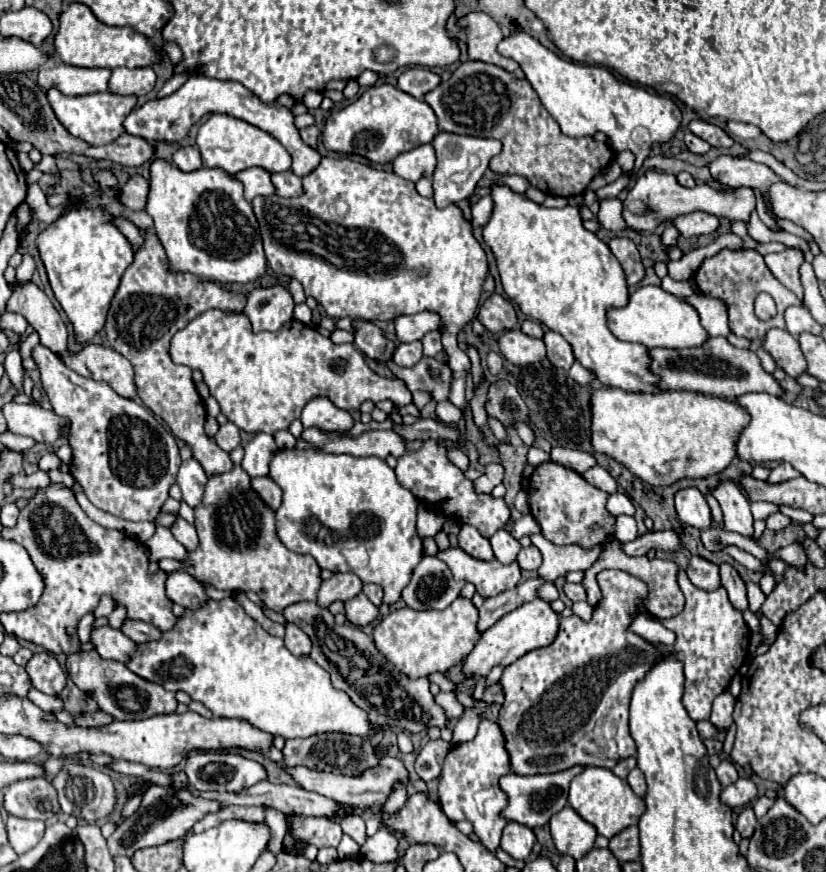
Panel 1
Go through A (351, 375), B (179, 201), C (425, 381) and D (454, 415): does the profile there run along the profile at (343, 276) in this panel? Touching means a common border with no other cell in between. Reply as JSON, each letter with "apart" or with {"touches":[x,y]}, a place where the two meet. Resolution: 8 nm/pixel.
{"A":"apart","B":{"touches":[260,235]},"C":{"touches":[451,379]},"D":{"touches":[455,405]}}

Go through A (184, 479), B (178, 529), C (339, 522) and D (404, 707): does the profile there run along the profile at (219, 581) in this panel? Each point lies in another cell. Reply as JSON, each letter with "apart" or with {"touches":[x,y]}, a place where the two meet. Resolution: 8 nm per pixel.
{"A":{"touches":[203,492]},"B":{"touches":[197,539]},"C":{"touches":[290,548]},"D":{"touches":[297,602]}}

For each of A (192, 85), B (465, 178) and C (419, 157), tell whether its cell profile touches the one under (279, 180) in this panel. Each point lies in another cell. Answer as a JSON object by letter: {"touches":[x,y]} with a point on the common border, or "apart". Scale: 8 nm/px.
{"A":{"touches":[295,173]},"B":"apart","C":"apart"}

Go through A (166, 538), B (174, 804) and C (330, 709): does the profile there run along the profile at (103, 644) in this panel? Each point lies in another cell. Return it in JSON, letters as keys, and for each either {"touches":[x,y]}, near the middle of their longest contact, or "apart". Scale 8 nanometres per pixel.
{"A":"apart","B":"apart","C":{"touches":[133,654]}}

